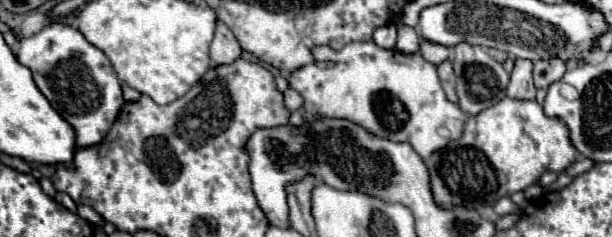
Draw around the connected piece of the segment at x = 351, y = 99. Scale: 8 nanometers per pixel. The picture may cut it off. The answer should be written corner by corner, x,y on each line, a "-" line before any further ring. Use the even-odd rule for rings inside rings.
369,40
351,42
341,50
315,46
311,54
315,62
287,76
289,88
303,96
303,118
307,122
319,118
349,120
373,136
411,144
423,160
461,136
467,114
445,98
437,68
419,52
407,56
399,50
379,48
-
317,62
333,62
333,66
323,68

